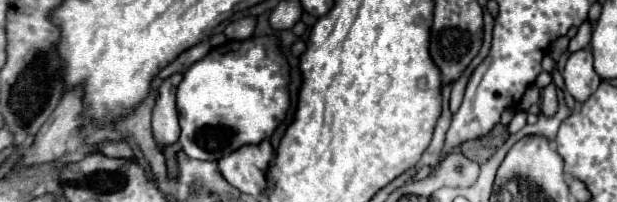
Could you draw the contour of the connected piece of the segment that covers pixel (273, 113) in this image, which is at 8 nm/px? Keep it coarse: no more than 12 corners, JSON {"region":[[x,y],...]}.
{"region":[[273,37],[221,45],[177,87],[181,149],[219,161],[289,109]]}

